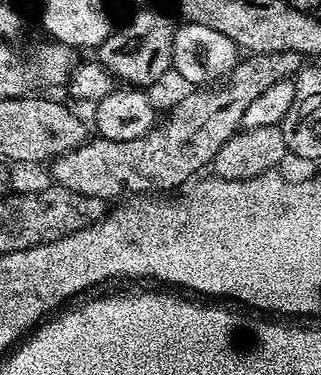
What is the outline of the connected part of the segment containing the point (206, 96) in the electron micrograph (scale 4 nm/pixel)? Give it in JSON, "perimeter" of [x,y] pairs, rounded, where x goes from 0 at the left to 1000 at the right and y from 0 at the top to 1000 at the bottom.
{"perimeter":[[[925,139],[773,141],[717,189],[688,227],[586,243],[533,293],[508,331],[474,339],[452,363],[417,373],[327,373],[296,363],[240,397],[174,421],[159,437],[168,488],[246,520],[324,533],[405,517],[502,517],[570,493],[620,453],[667,429],[701,373],[741,355],[763,291],[813,245],[863,213],[919,208],[950,176],[944,147]]]}

